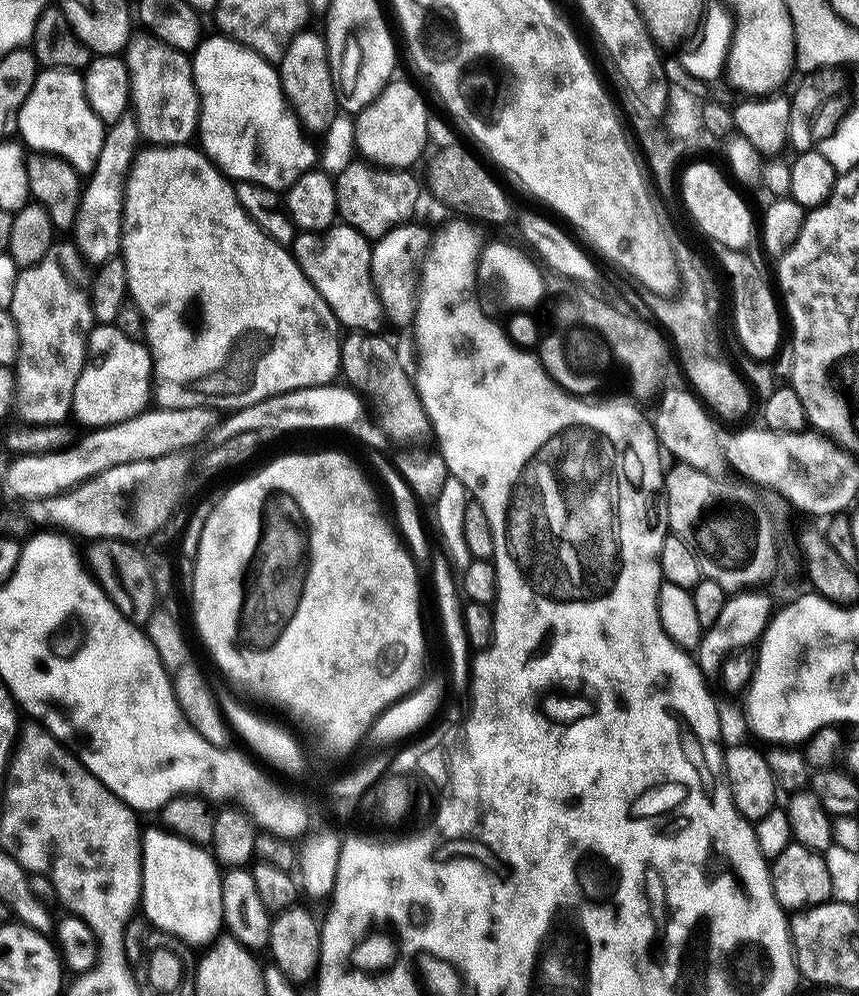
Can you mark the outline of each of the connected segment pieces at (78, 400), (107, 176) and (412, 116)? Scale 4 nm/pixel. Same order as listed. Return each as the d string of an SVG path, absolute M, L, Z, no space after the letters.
M96 324L92 329L92 333L88 336L88 354L86 357L87 363L85 363L82 374L78 374L78 382L74 385L74 398L72 399L72 411L73 417L77 416L82 423L88 424L89 429L95 430L98 428L105 428L108 424L117 424L118 422L126 422L130 418L134 418L140 412L145 411L149 407L150 397L154 392L154 373L152 370L152 354L147 343L140 340L132 340L126 334L122 334L122 330L118 330L115 324Z
M126 114L118 118L118 122L107 125L98 162L94 162L94 170L87 173L86 183L80 193L78 218L71 230L76 248L83 253L89 265L99 266L107 260L119 257L124 217L124 187L136 153L141 147L142 137L135 115Z
M393 78L365 108L355 113L356 149L365 161L381 168L411 169L428 144L428 104L408 80Z

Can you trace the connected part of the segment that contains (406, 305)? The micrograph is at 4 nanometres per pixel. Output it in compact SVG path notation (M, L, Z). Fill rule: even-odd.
M405 222L392 228L381 240L372 244L372 281L378 298L384 307L387 323L411 325L416 319L416 297L418 277L422 271L422 261L431 245L433 233L427 232L417 222Z

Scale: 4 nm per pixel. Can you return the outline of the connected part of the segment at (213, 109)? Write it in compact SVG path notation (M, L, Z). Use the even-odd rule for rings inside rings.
M205 35L190 56L196 93L200 99L199 147L204 155L233 181L249 180L252 184L286 190L291 184L298 182L302 174L317 167L317 145L308 141L309 133L288 106L288 100L280 85L277 65L273 61L264 60L257 52L242 46L236 40L231 40L229 36L215 35Z

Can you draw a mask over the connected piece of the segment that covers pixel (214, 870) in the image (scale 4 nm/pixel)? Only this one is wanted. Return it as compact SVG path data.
M164 826L145 827L142 850L142 916L153 929L177 936L189 946L208 946L224 928L221 865L207 847L192 844Z

